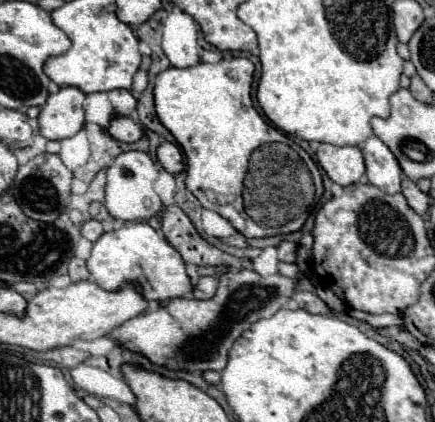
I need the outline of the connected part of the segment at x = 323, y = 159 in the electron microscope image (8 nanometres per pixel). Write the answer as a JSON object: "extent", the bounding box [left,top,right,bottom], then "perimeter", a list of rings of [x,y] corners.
{"extent":[316,144,364,186],"perimeter":[[[320,144],[316,150],[316,158],[328,178],[340,186],[356,184],[364,176],[364,158],[360,148],[356,146]]]}

